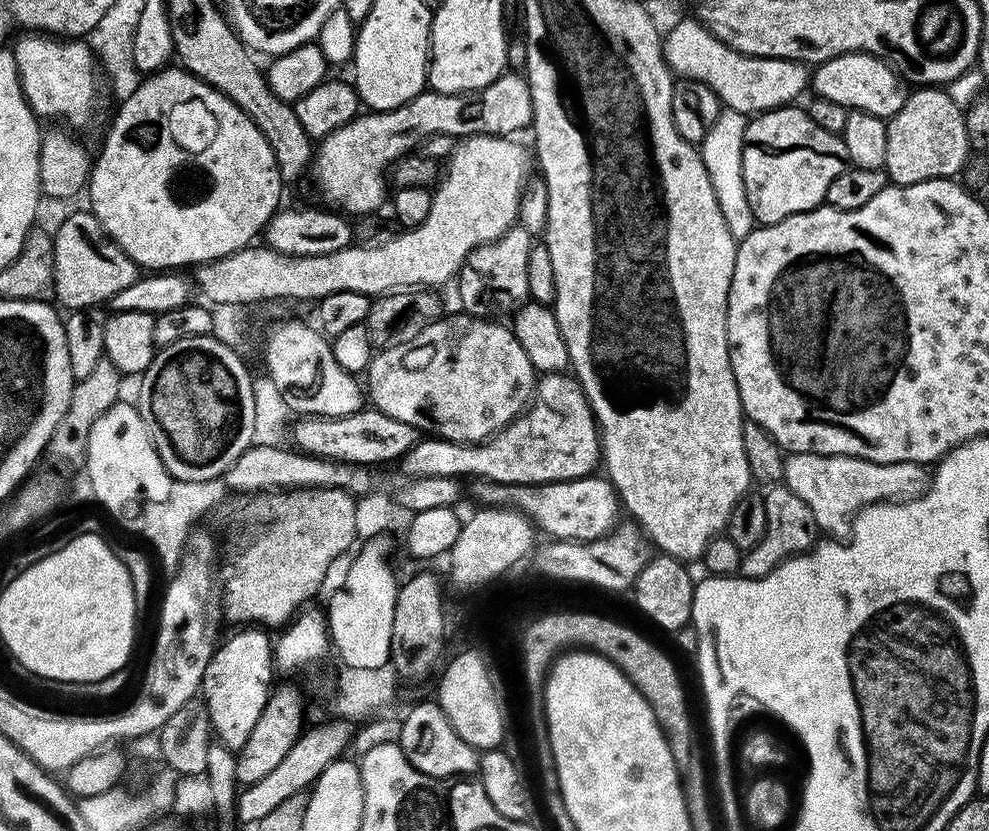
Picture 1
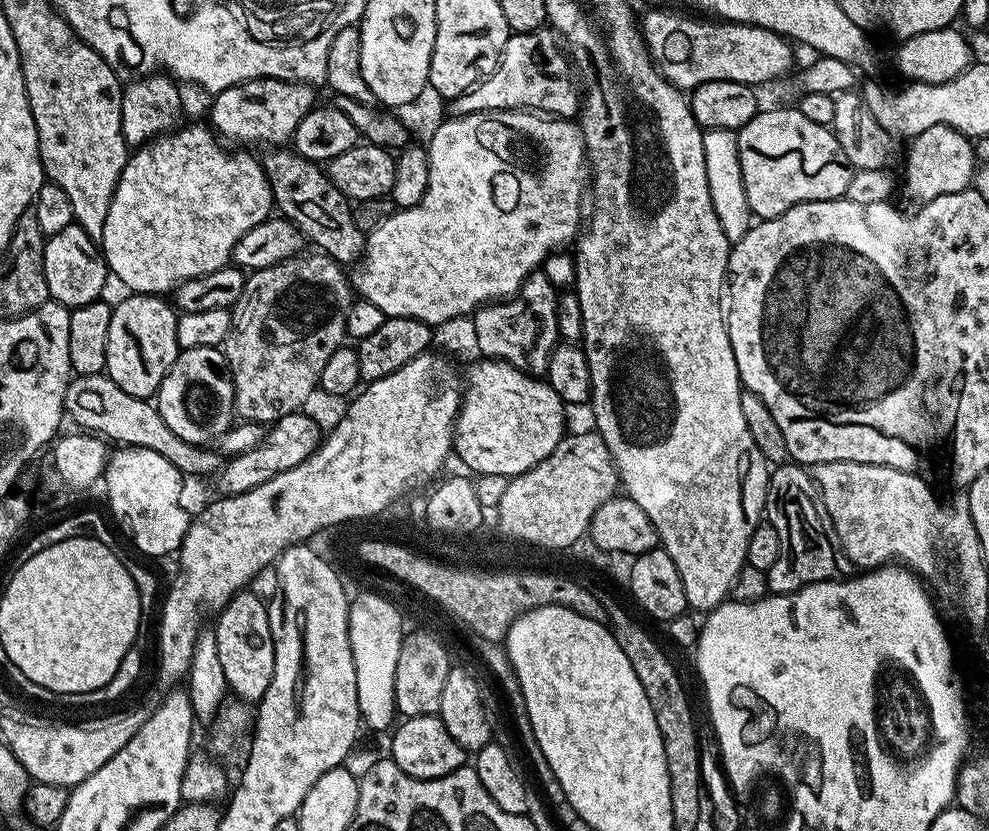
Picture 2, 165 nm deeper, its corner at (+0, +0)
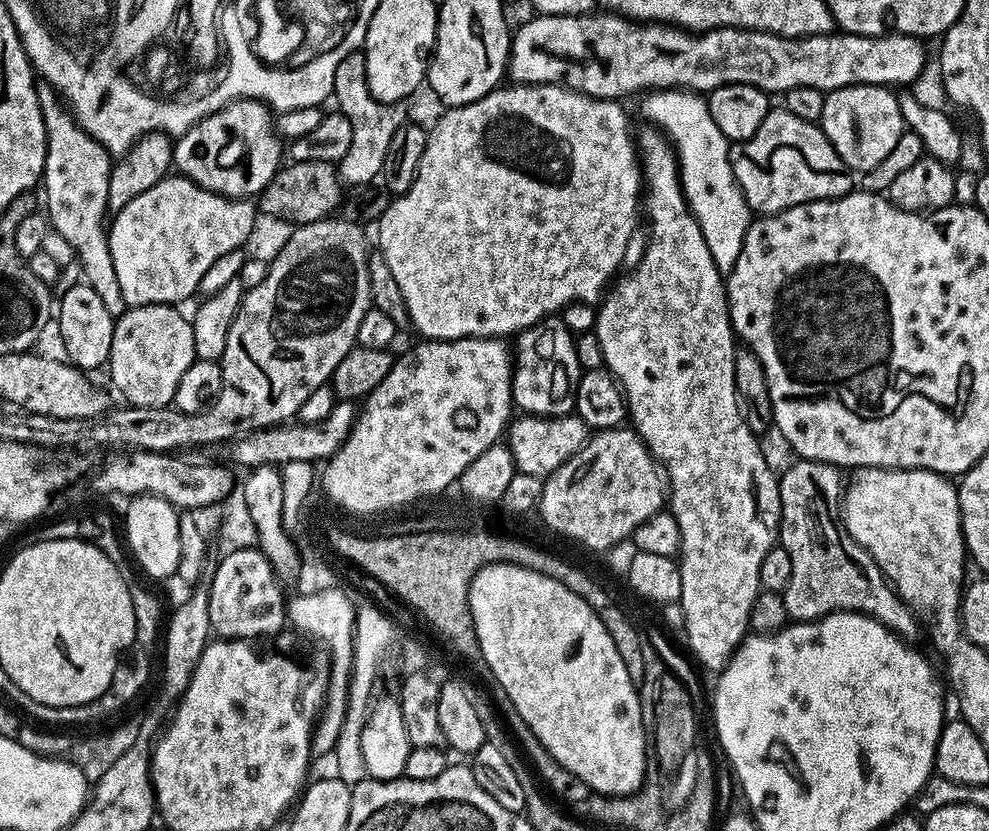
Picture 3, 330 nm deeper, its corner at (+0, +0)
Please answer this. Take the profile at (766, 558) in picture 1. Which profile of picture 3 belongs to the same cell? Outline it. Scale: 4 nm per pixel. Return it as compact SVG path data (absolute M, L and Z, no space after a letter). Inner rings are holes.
M803 458L797 459L795 461L797 464L792 464L783 473L779 473L778 479L780 482L780 535L778 537L779 547L786 550L786 554L790 554L790 582L782 593L784 601L786 602L786 610L788 611L789 617L793 621L799 622L801 620L817 620L819 616L825 616L831 612L861 612L866 614L870 618L874 618L878 622L882 622L887 626L892 632L895 632L897 636L901 638L912 638L916 632L916 623L918 623L917 617L914 615L911 608L904 603L903 600L897 596L895 590L892 589L892 585L884 579L883 574L880 573L880 568L873 562L869 560L868 552L862 546L858 546L854 543L846 543L845 533L842 531L842 520L838 515L838 500L831 496L828 492L839 493L842 488L842 480L840 484L840 476L842 476L841 469L837 468L834 464L823 464L817 460L806 460Z

